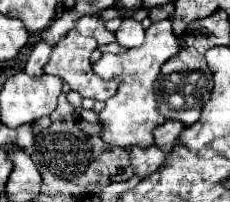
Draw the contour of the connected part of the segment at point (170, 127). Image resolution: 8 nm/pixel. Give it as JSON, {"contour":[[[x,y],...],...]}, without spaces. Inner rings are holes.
{"contour":[[[165,121],[161,127],[157,127],[157,129],[153,131],[153,135],[155,135],[155,145],[157,145],[159,149],[163,149],[165,153],[169,153],[169,151],[173,149],[179,133],[183,131],[183,127],[185,127],[185,125],[183,125],[181,121]]]}

